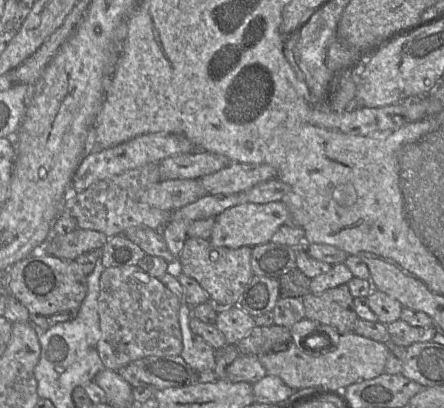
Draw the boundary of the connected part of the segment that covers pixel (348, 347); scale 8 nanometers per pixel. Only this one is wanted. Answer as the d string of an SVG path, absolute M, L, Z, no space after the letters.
M351 332L351 333L342 334L340 336L338 344L335 346L335 348L328 348L328 340L327 340L327 347L324 347L323 350L306 350L303 348L303 343L302 343L302 347L298 347L297 345L295 345L292 342L292 340L290 340L286 346L282 347L282 349L274 349L273 351L267 352L266 354L254 355L254 356L258 357L260 363L265 368L267 375L274 375L274 376L279 377L292 390L299 390L299 389L305 389L305 388L310 388L310 389L332 388L332 389L343 390L351 384L354 384L354 383L360 382L360 381L370 380L370 379L376 378L379 375L381 375L382 373L384 373L385 363L387 360L387 352L388 352L388 347L386 344L378 343L376 341L369 339L369 338L359 336L359 335L355 334L354 332Z

